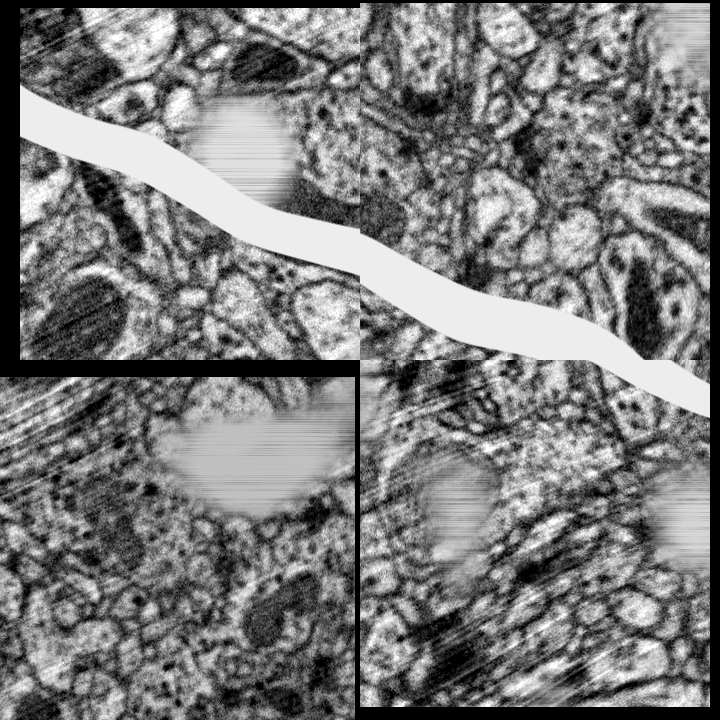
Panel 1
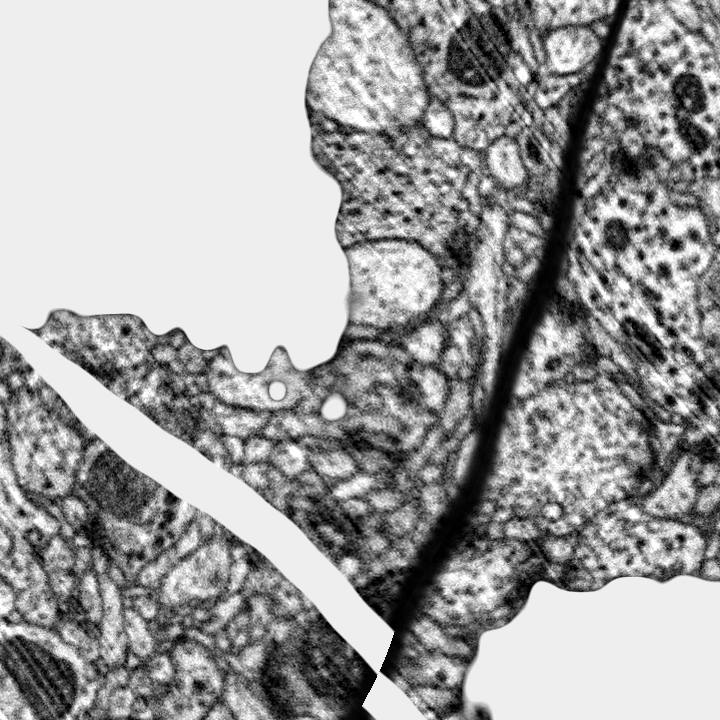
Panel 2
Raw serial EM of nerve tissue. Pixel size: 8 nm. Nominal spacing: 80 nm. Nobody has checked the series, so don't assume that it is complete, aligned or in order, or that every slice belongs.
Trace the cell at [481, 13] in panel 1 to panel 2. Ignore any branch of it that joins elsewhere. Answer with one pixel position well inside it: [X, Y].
[564, 51]

